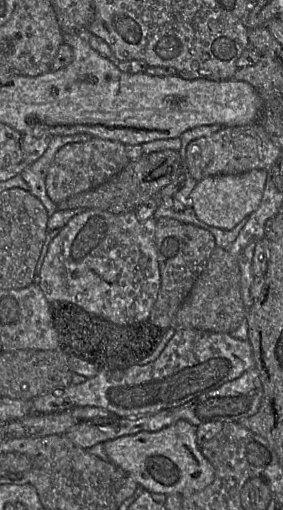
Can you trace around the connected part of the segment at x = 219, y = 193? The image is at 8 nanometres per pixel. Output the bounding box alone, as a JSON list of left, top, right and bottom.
[190,170,267,230]

